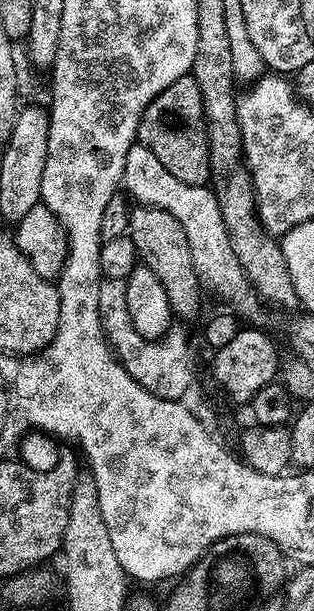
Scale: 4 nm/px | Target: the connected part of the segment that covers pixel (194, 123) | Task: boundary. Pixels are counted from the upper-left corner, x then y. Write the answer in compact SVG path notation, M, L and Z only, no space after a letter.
M193 75L176 78L176 82L168 86L168 90L161 92L148 105L142 115L142 121L138 124L138 140L148 150L152 150L152 154L156 154L156 158L160 158L160 162L168 166L168 171L180 178L180 182L205 185L206 179L211 179L212 176L206 122L198 116L192 102L184 102L184 82L193 81Z

